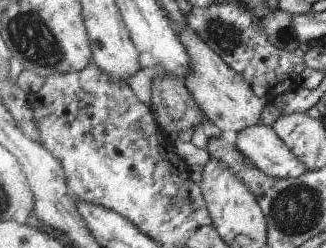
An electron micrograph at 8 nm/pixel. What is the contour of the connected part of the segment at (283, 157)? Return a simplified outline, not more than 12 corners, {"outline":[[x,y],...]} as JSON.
{"outline":[[263,122],[242,129],[235,145],[272,178],[307,170]]}

